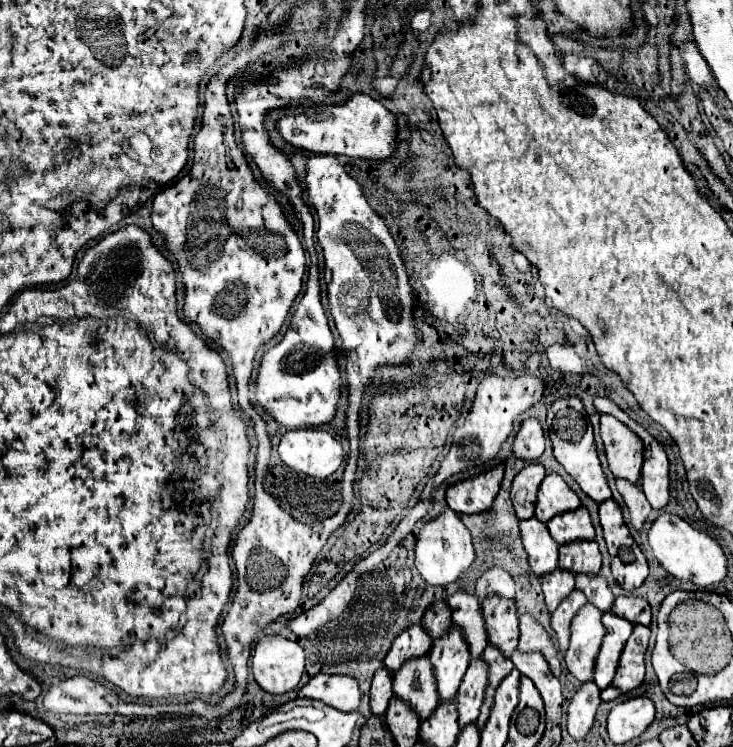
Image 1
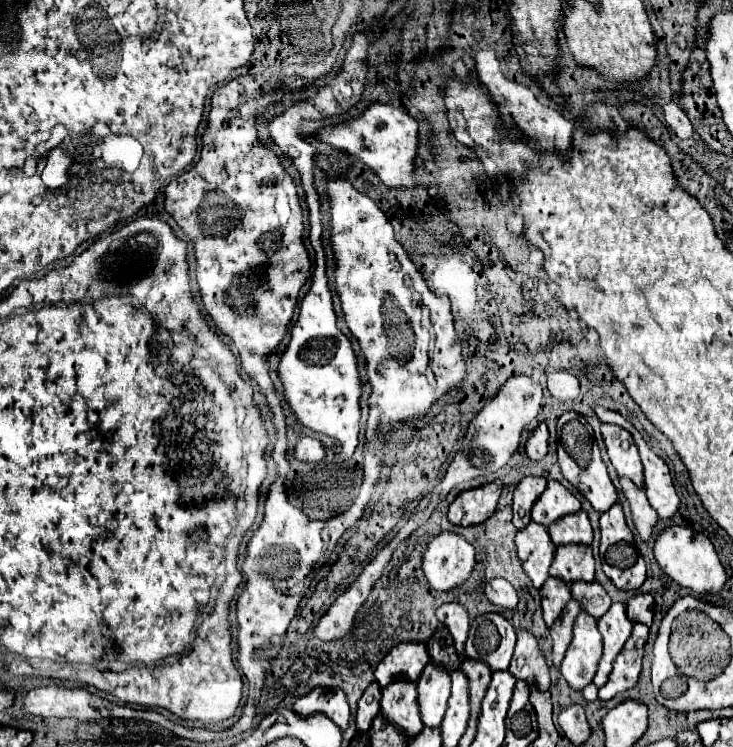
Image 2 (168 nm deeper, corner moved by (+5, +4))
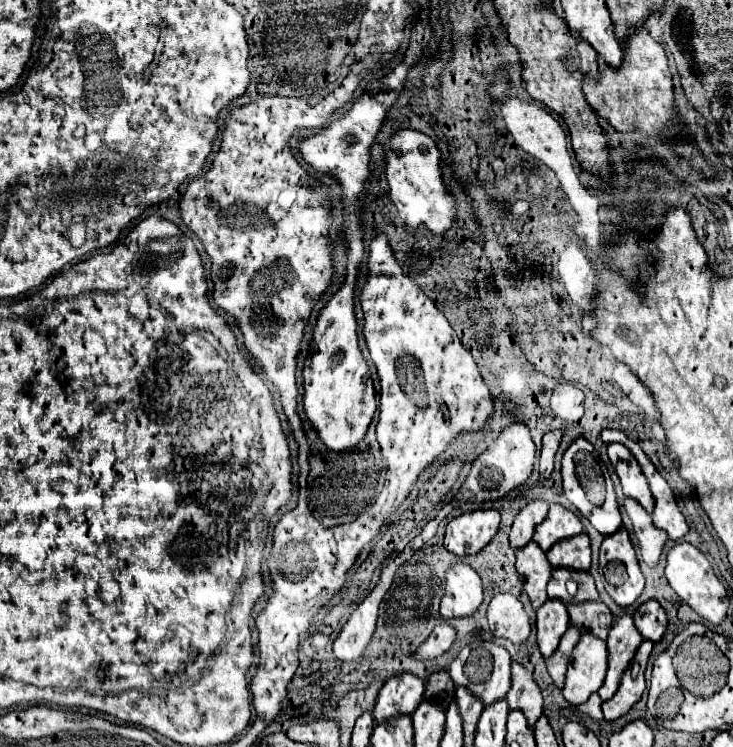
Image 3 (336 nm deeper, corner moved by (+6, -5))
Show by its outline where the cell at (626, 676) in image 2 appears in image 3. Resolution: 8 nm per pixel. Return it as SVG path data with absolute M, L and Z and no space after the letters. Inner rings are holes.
M643 641L631 667L625 671L623 679L621 679L621 687L615 693L613 699L603 703L603 713L607 721L615 721L623 715L629 713L629 709L641 699L643 691L645 691L645 667L647 667L647 659L651 655L653 643L651 641Z

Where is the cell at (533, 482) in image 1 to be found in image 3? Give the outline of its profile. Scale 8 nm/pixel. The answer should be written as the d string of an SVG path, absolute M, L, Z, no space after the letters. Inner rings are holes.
M535 499L535 501L529 501L519 511L519 515L515 517L515 523L511 527L511 537L509 537L511 549L521 549L531 541L535 527L547 517L547 509L549 509L549 505L543 499Z

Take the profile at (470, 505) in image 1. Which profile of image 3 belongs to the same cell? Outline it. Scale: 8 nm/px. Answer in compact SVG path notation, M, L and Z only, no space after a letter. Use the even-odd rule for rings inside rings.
M469 511L449 521L445 531L445 549L463 557L479 553L499 531L499 511Z

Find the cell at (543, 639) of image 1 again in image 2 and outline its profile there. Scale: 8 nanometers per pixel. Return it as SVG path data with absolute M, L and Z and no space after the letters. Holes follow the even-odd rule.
M520 630L514 656L508 668L518 680L526 680L528 684L536 682L544 690L550 688L550 668L546 664L544 654L540 652L538 640L534 638L532 632Z

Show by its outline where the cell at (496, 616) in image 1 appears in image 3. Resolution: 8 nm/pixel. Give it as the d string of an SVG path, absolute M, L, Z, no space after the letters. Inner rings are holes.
M479 641L469 643L461 649L461 653L453 659L449 667L449 675L453 677L453 683L457 687L467 687L467 691L473 693L477 699L481 699L483 705L493 705L505 699L505 693L509 691L509 669L511 669L511 657L503 647Z

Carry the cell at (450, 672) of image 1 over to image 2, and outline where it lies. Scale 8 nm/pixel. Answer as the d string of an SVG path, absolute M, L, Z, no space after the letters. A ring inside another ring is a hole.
M428 662L418 680L418 704L424 726L440 726L450 698L450 672Z

